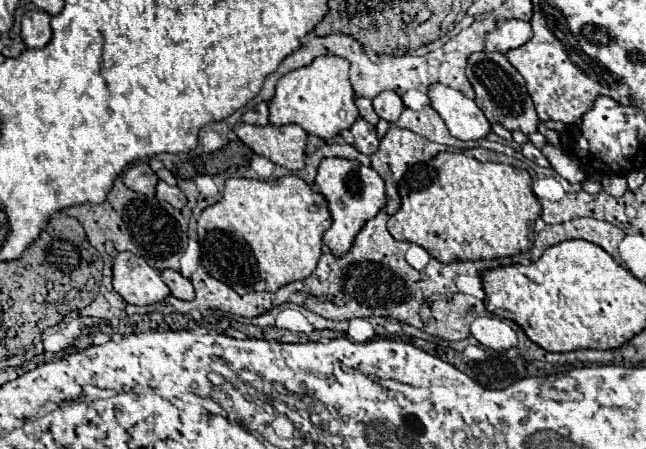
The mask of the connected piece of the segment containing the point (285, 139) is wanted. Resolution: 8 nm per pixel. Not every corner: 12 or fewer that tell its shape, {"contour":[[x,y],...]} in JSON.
{"contour":[[238,124],[236,136],[288,170],[304,168],[306,132]]}

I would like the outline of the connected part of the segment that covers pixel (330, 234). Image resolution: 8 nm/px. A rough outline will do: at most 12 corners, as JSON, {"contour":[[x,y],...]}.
{"contour":[[324,158],[314,188],[328,200],[324,244],[344,256],[386,204],[370,166]]}

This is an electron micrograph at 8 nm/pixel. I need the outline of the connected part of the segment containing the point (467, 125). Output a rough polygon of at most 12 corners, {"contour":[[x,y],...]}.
{"contour":[[444,84],[430,106],[458,140],[480,140],[492,126],[476,102]]}

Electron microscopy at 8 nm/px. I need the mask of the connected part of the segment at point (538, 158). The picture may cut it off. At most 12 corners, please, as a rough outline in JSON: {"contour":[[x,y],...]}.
{"contour":[[532,144],[522,146],[522,154],[536,162],[538,166],[548,168],[550,162],[544,154]]}

